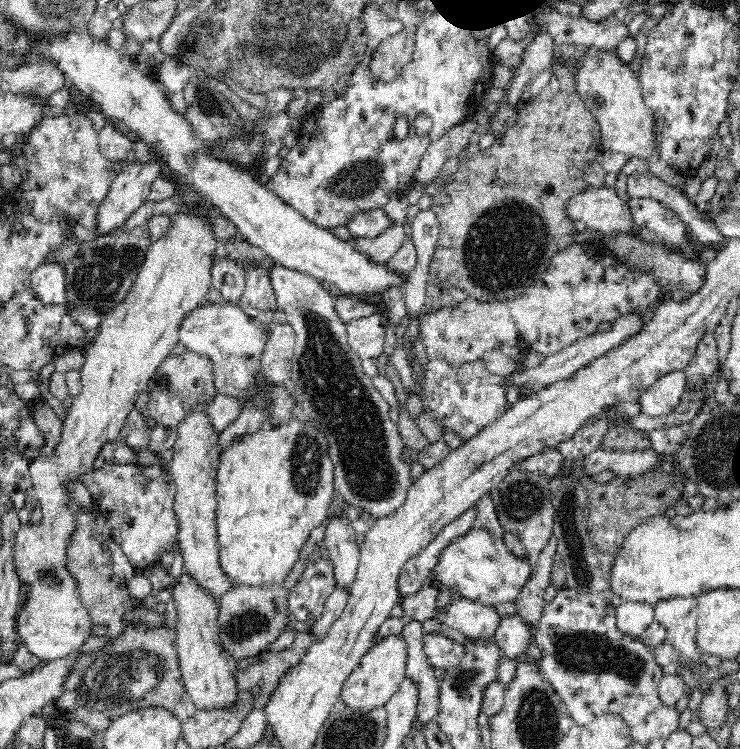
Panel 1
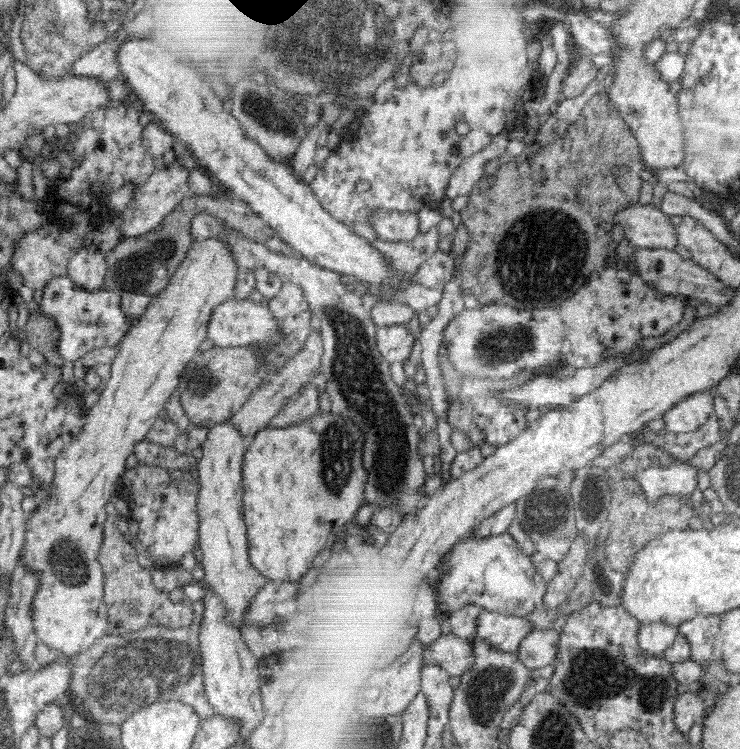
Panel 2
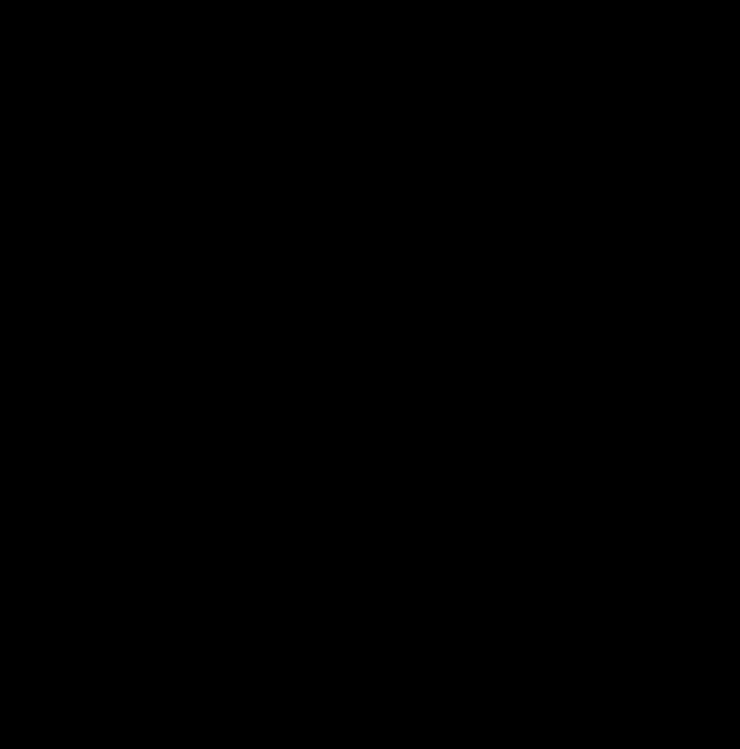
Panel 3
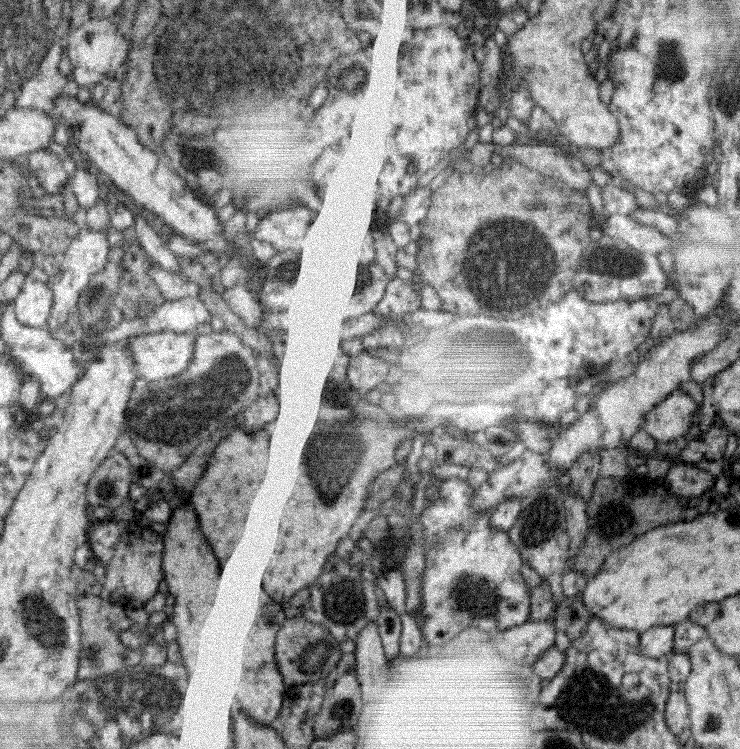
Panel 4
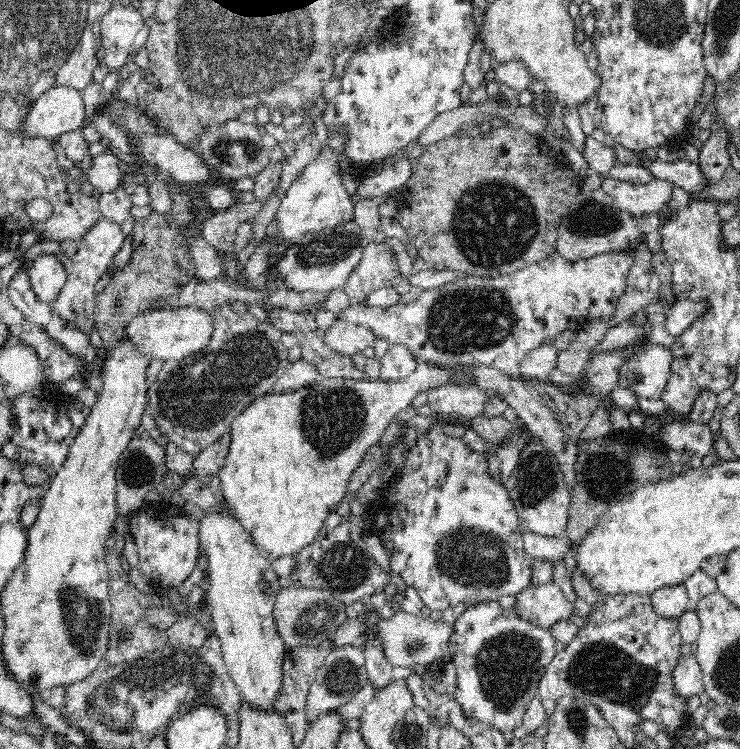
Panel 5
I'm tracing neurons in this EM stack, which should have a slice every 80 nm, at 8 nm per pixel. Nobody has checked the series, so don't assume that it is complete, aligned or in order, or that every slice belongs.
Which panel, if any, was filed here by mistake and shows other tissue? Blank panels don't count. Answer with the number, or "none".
none

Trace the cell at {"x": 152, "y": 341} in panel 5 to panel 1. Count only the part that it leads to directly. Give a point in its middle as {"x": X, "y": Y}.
{"x": 234, "y": 344}

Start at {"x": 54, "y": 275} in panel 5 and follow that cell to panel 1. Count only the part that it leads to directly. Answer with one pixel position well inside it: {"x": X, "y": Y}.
{"x": 48, "y": 284}

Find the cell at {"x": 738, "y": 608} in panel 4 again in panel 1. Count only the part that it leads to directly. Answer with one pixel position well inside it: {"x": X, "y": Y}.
{"x": 728, "y": 621}

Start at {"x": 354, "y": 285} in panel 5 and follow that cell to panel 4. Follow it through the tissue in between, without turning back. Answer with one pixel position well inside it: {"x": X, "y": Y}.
{"x": 401, "y": 298}

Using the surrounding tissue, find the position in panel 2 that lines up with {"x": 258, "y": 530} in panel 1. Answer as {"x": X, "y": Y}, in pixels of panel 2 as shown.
{"x": 283, "y": 530}

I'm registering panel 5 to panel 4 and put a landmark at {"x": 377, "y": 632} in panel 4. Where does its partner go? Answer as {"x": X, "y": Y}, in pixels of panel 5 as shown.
{"x": 377, "y": 596}

